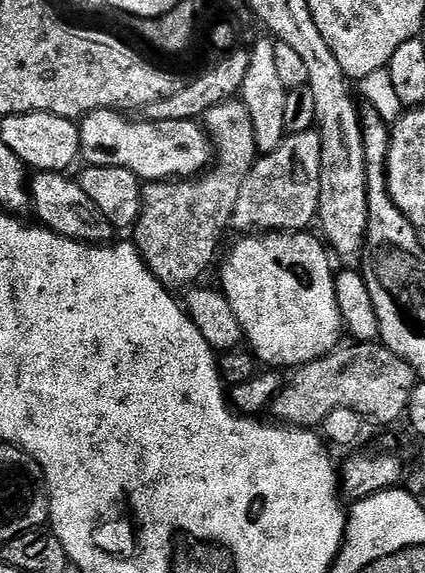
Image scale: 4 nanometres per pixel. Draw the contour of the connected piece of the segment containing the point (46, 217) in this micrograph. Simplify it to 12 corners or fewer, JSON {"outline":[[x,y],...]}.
{"outline":[[67,173],[29,183],[38,222],[96,245],[116,238],[110,217]]}

